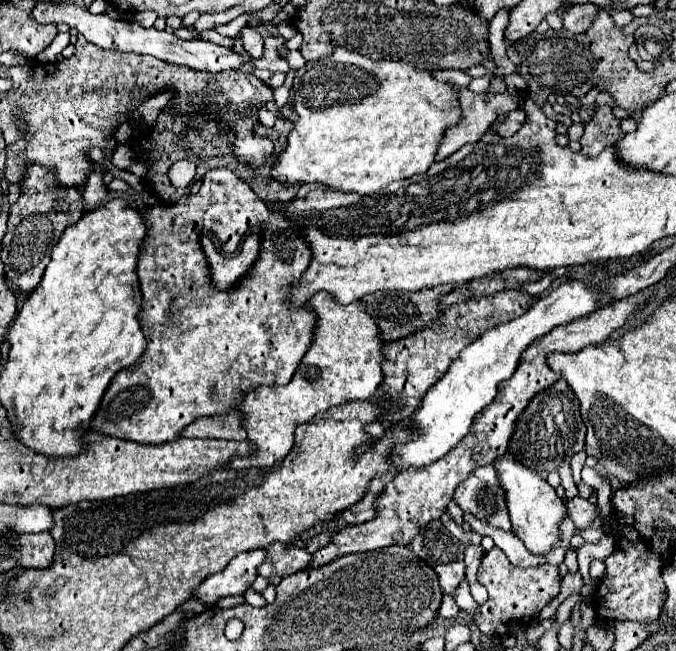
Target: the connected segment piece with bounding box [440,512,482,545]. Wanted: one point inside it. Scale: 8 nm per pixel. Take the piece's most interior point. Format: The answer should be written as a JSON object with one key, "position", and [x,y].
{"position":[471,537]}

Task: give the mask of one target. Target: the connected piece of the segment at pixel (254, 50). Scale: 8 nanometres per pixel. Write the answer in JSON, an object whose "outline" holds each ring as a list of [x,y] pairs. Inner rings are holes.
{"outline":[[[244,26],[244,28],[240,30],[240,40],[242,40],[242,44],[244,44],[244,50],[246,50],[252,58],[260,58],[260,56],[262,56],[262,52],[264,52],[264,40],[260,38],[260,34],[258,34],[254,28]]]}

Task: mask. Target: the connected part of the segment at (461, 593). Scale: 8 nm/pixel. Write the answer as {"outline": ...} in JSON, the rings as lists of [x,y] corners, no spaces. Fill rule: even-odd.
{"outline":[[[464,580],[464,584],[458,588],[458,592],[456,592],[454,600],[456,600],[456,604],[460,606],[460,610],[464,610],[464,608],[480,608],[480,606],[474,602],[474,598],[472,598],[472,594],[470,594],[470,590],[468,590],[468,582],[466,582],[466,580]]]}

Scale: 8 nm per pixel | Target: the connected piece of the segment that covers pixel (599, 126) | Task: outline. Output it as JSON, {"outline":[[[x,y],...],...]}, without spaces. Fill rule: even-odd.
{"outline":[[[600,106],[594,118],[586,124],[580,144],[584,154],[596,156],[600,154],[600,150],[604,150],[606,146],[614,146],[622,138],[624,138],[624,132],[620,130],[620,120],[612,114],[608,106]]]}

